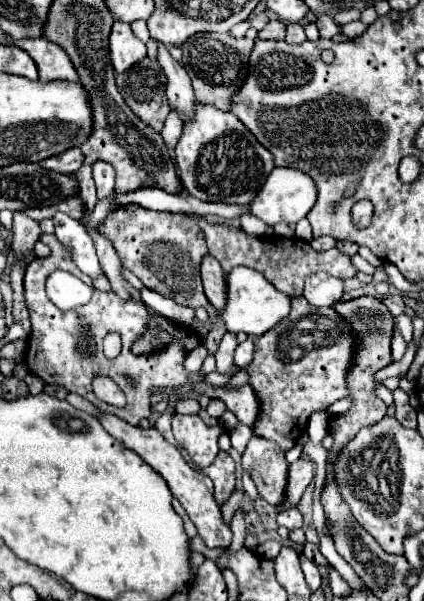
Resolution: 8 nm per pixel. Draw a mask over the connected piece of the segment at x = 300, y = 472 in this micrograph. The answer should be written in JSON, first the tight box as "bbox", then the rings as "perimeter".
{"bbox":[279,458,315,510],"perimeter":[[[299,458],[297,462],[293,462],[289,466],[289,484],[287,484],[287,492],[285,492],[285,504],[279,506],[279,510],[287,510],[287,508],[295,508],[305,492],[305,488],[311,484],[315,476],[315,468],[311,460],[303,460]]]}

